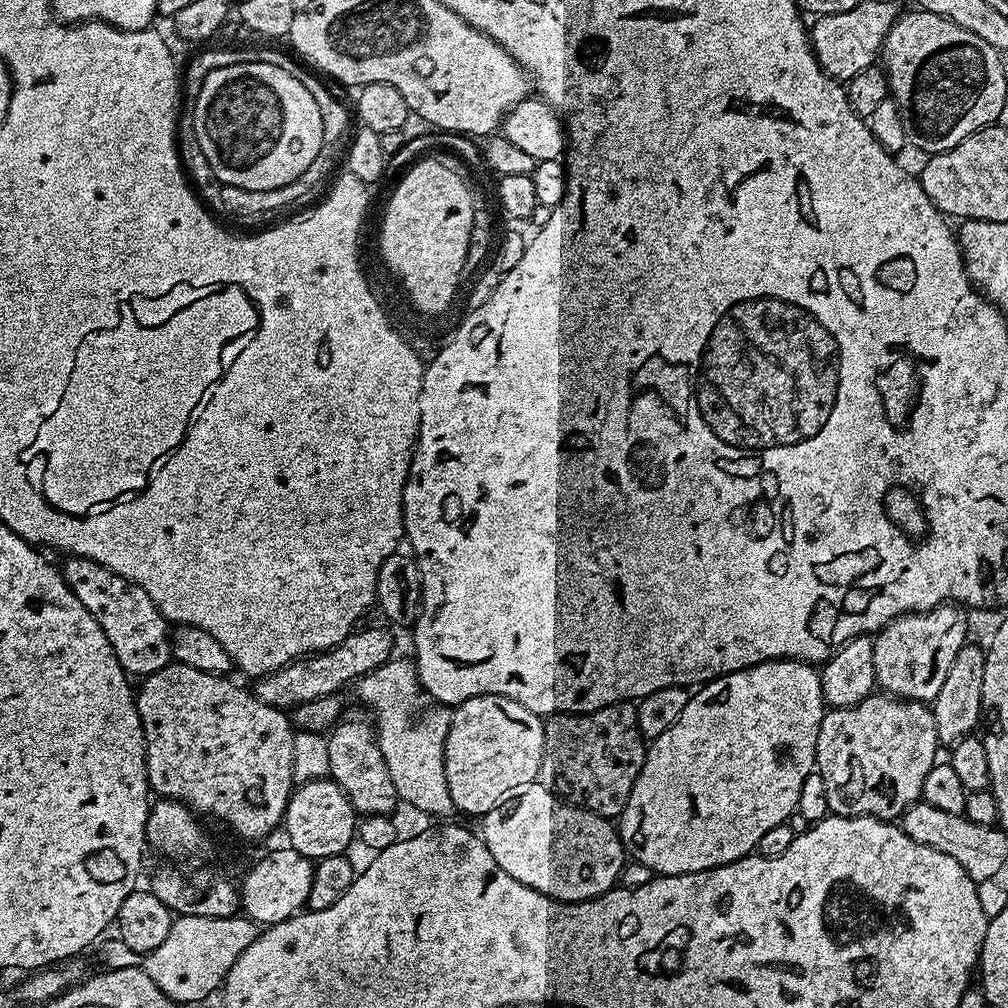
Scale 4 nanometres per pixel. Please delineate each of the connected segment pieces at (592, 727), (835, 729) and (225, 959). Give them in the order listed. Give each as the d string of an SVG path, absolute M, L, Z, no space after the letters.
M625 702L623 704L611 704L610 706L599 708L593 712L558 712L555 716L547 717L547 719L544 720L544 749L542 750L542 766L540 767L538 783L542 786L546 786L546 790L550 790L555 796L559 796L561 800L573 804L576 808L585 808L599 816L616 818L623 812L626 802L630 798L630 790L634 786L634 782L638 778L638 774L644 765L645 751L646 741L644 735L638 730L638 714L636 713L635 703Z
M873 694L849 708L825 711L822 726L818 726L815 771L822 778L829 813L833 816L873 816L879 820L899 821L905 810L921 799L922 782L926 774L930 774L932 765L937 763L936 748L940 747L931 707L919 700Z
M242 914L224 918L177 915L166 942L162 942L158 950L143 955L130 950L119 938L105 939L103 967L108 970L140 967L173 1001L179 1005L192 1004L195 1000L206 999L215 988L217 991L223 985L234 962L238 962L238 956L254 942L257 934L257 925Z

